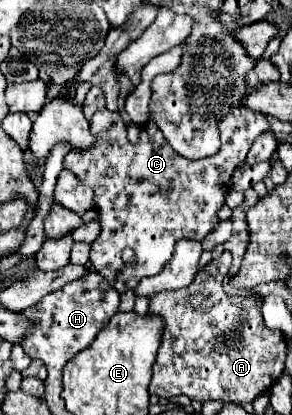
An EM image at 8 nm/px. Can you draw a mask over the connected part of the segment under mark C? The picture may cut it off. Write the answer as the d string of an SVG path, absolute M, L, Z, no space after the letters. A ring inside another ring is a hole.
M237 107L223 115L219 119L219 135L221 135L221 151L219 155L211 155L207 159L187 159L173 151L173 147L167 143L163 133L155 127L155 121L149 119L139 129L139 141L133 145L127 139L127 129L119 113L113 111L99 111L91 119L91 135L95 135L95 147L91 151L69 151L63 159L63 167L75 173L85 185L97 183L93 187L93 207L99 213L101 233L91 245L91 263L93 269L103 275L111 287L115 287L119 293L125 293L129 289L135 289L139 285L139 279L157 275L163 269L163 263L167 263L173 255L173 247L179 239L203 239L215 225L217 225L217 211L225 203L225 195L229 189L231 173L245 163L247 153L251 149L251 143L257 135L269 129L269 121L251 109ZM125 247L131 247L135 251L135 263L125 265L121 261L121 253Z

